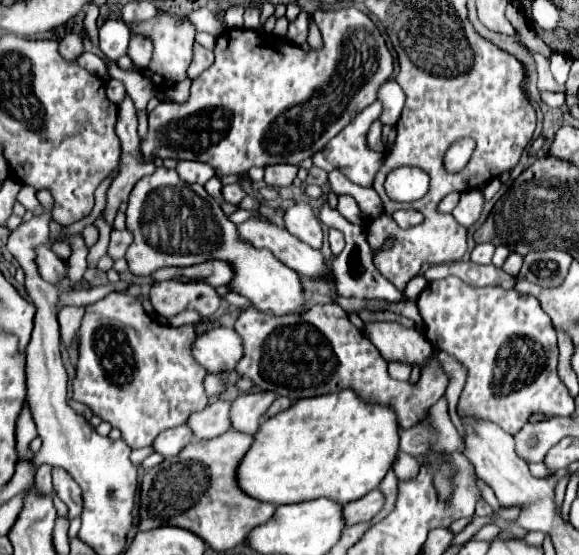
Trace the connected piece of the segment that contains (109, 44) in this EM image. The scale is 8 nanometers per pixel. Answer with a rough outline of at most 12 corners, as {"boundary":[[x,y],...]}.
{"boundary":[[105,20],[99,48],[111,60],[127,54],[131,28]]}

